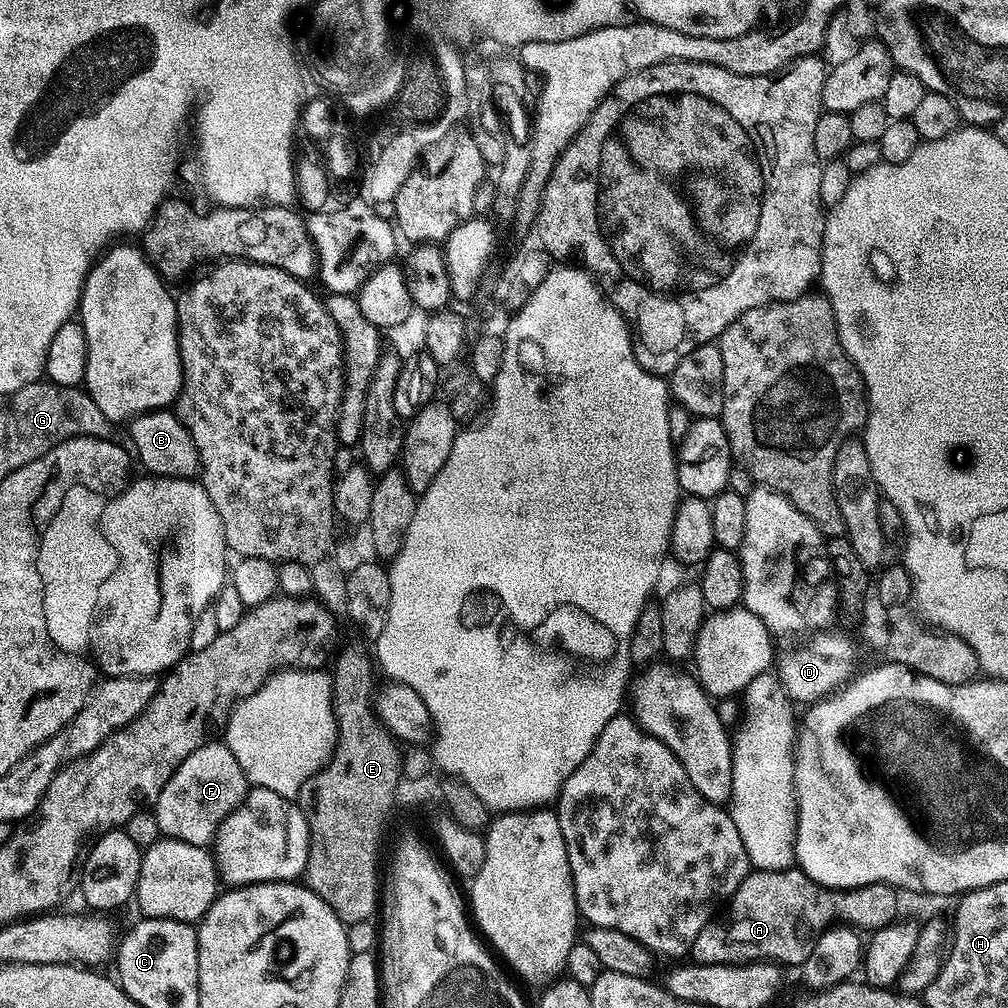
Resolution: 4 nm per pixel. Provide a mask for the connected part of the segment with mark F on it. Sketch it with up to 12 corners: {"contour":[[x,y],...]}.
{"contour":[[205,742],[162,786],[167,839],[203,848],[250,785],[223,742]]}

